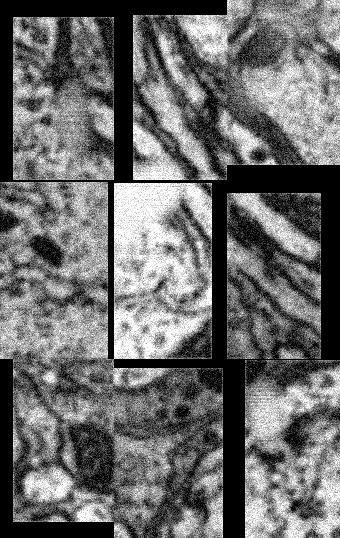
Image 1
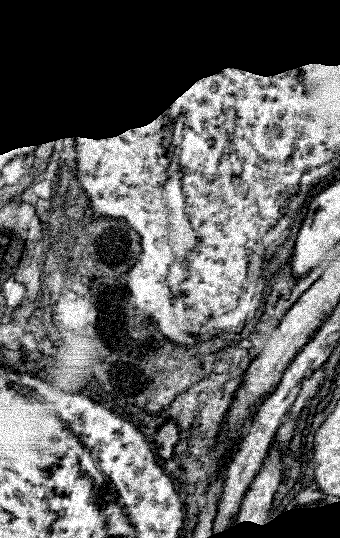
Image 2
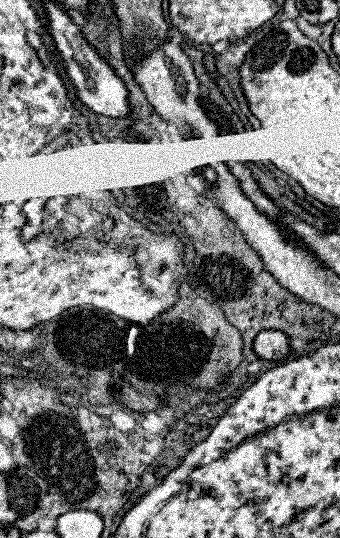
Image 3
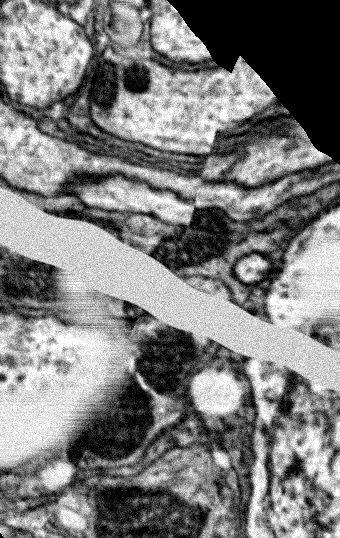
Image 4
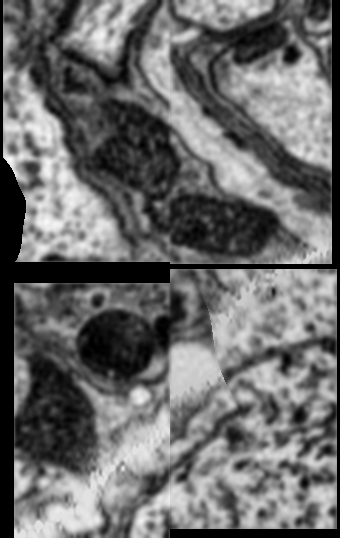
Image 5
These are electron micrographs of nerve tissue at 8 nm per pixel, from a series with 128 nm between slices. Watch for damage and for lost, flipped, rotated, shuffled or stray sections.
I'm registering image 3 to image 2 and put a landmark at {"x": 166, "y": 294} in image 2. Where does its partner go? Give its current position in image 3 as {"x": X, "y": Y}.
{"x": 149, "y": 313}

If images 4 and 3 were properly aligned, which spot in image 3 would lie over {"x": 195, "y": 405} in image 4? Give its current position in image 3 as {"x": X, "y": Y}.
{"x": 154, "y": 391}

